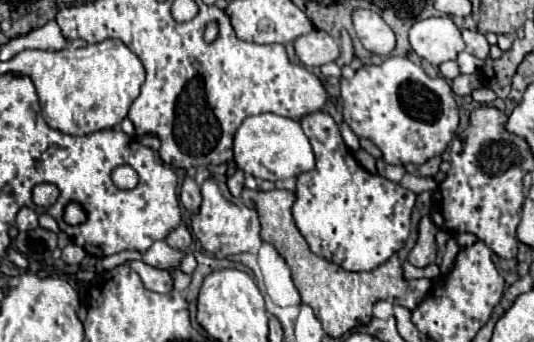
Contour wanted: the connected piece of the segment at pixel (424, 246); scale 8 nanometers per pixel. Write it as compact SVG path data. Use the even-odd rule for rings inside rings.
M423 217L419 223L419 239L407 257L411 265L427 267L429 263L435 261L435 253L437 253L435 233L437 233L437 227L433 225L433 221L429 217Z

